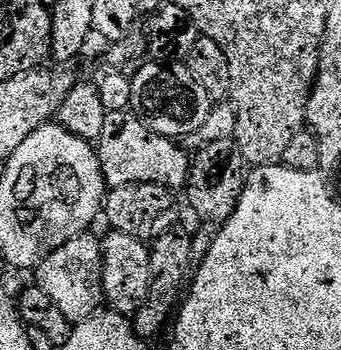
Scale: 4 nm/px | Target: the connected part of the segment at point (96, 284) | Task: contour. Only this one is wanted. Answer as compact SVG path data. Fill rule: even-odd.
M93 232L81 233L76 239L68 239L64 247L52 251L48 259L38 264L36 283L60 307L60 315L72 323L88 319L99 312L102 296L102 241L93 237Z

